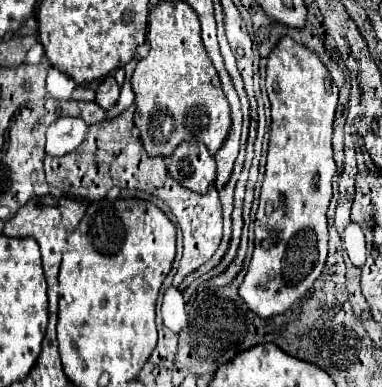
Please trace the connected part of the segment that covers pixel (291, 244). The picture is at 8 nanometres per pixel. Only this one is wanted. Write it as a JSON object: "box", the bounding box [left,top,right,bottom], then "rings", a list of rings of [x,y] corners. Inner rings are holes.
{"box":[240,37,338,319],"rings":[[[282,37],[268,55],[266,91],[272,105],[268,159],[254,223],[254,253],[244,283],[240,285],[240,297],[262,319],[284,313],[284,309],[298,303],[298,299],[308,293],[308,289],[324,269],[328,255],[326,211],[332,201],[332,177],[336,173],[336,165],[332,159],[332,121],[338,103],[338,89],[324,63],[312,49],[296,43],[290,37]]]}

